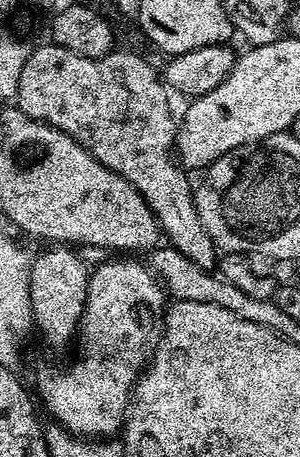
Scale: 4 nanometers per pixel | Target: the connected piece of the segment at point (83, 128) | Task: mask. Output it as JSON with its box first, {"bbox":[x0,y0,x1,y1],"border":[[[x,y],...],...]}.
{"bbox":[16,42,216,269],"border":[[[53,42],[35,47],[24,62],[24,70],[20,70],[16,106],[24,114],[28,114],[28,118],[39,120],[68,134],[100,163],[108,166],[108,170],[120,174],[120,178],[136,186],[139,194],[146,199],[146,205],[154,211],[161,235],[170,239],[167,240],[169,247],[180,250],[184,258],[192,258],[196,266],[213,269],[216,264],[216,245],[208,230],[204,230],[200,214],[196,214],[194,188],[186,177],[187,169],[171,156],[176,148],[176,112],[174,116],[170,109],[171,93],[159,69],[157,72],[144,57],[137,56],[134,52],[118,51],[112,50],[106,56],[93,57],[81,56]]]}

